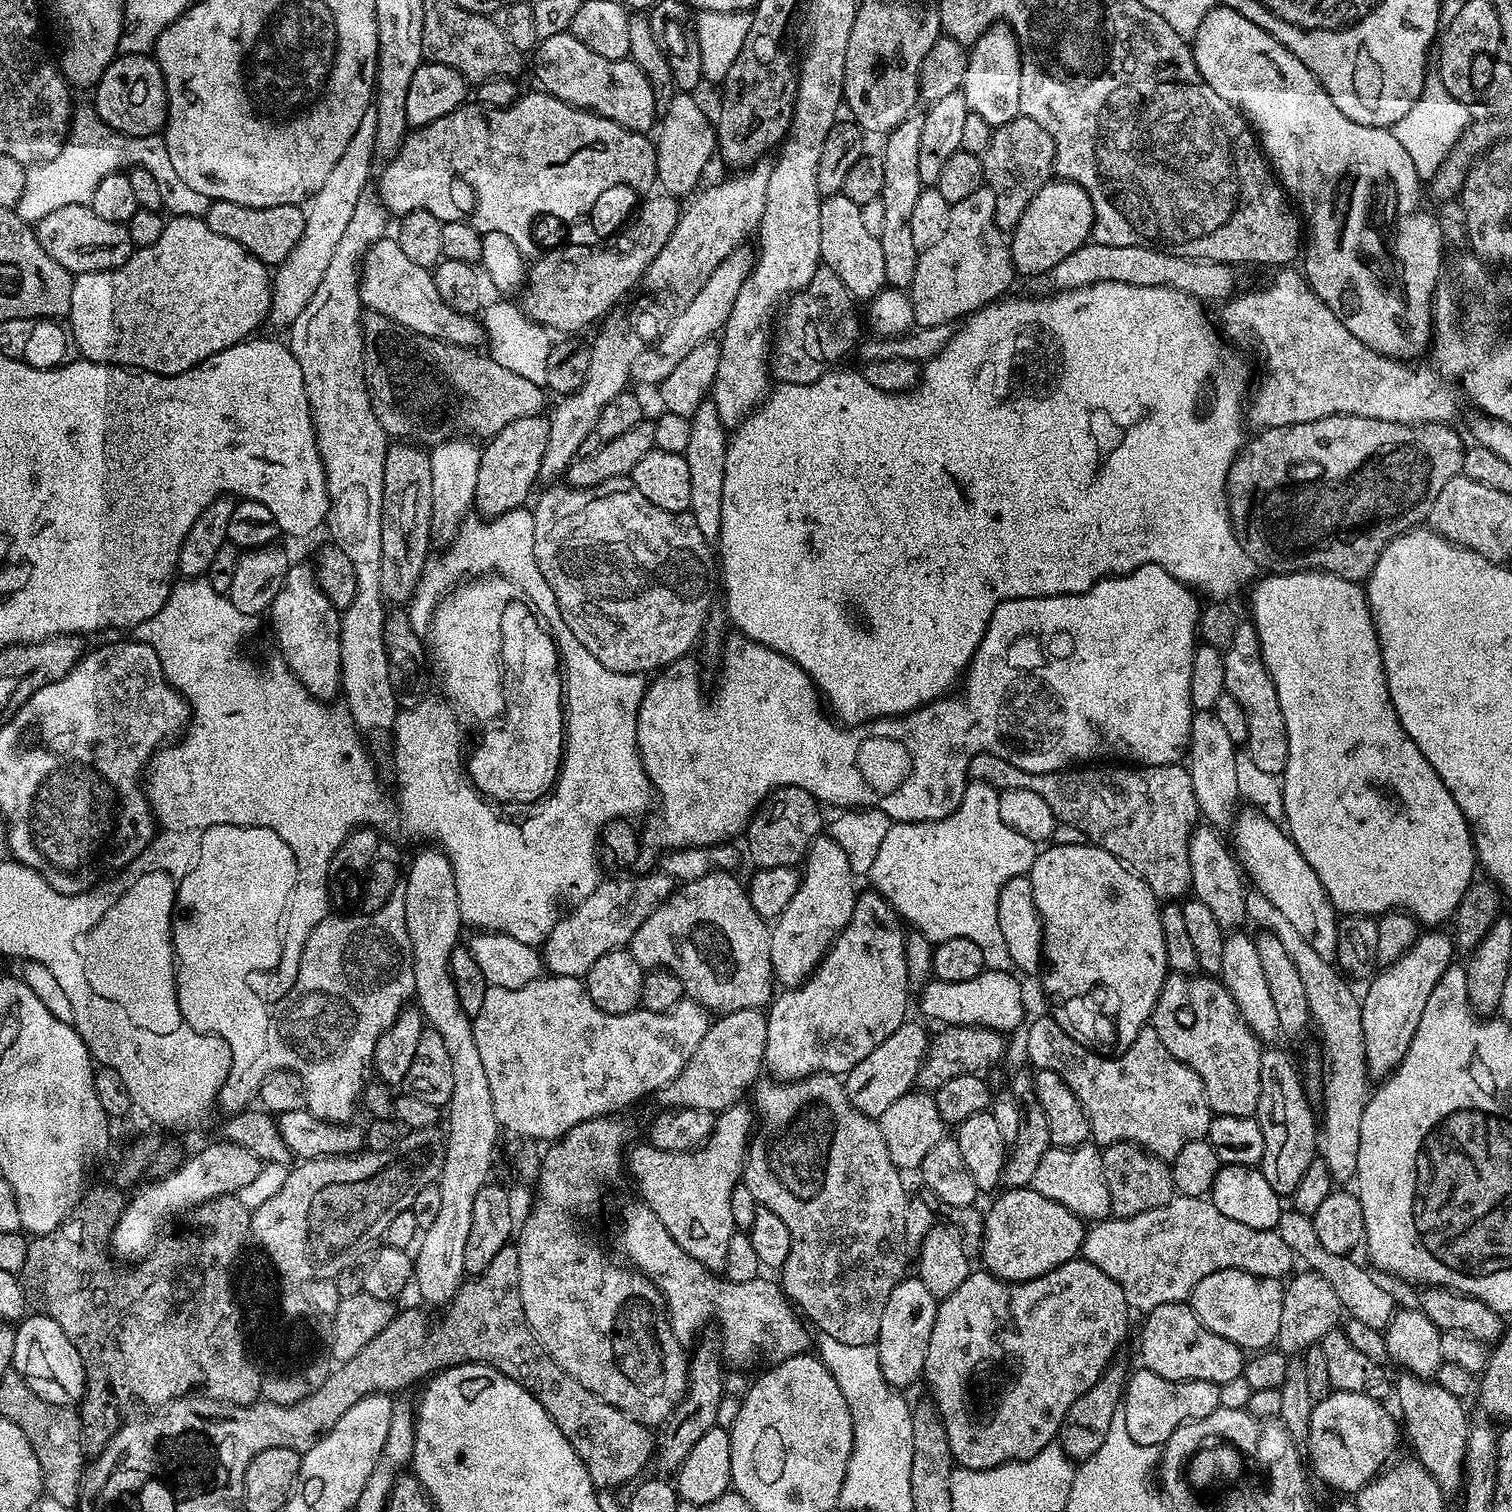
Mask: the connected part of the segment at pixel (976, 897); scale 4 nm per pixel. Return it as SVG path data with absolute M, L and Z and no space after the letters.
M973 781L967 785L962 802L956 807L954 813L947 815L946 818L931 820L930 822L913 820L913 822L898 823L897 821L891 823L888 832L886 832L886 837L884 838L882 845L880 845L878 853L872 863L868 880L871 880L872 882L871 887L879 893L889 905L896 909L897 915L906 922L908 920L915 931L920 932L927 937L929 943L937 944L942 941L949 941L950 938L970 938L971 941L977 943L979 950L982 951L983 962L989 971L1012 972L1013 959L1010 957L1010 950L1007 949L1006 940L998 925L998 894L1001 892L1001 887L1009 880L1009 878L1023 876L1031 871L1033 862L1036 860L1038 848L1035 841L1024 838L1022 834L1018 834L1017 831L1012 830L1002 822L1001 815L998 811L999 797L1000 792L989 786L989 784Z

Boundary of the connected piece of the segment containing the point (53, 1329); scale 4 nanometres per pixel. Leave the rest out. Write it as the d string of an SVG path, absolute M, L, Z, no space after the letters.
M28 1314L15 1329L12 1368L24 1379L26 1386L30 1386L38 1398L46 1398L46 1402L54 1402L63 1408L79 1405L79 1400L86 1396L82 1358L58 1322L39 1314Z

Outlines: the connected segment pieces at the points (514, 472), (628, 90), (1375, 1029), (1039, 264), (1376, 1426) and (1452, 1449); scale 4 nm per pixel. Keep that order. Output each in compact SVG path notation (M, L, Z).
M544 414L518 418L510 422L510 426L498 430L498 434L485 443L488 445L483 445L474 501L475 511L480 516L500 516L529 503L528 495L540 480L542 454L546 454L546 442L550 438L548 421L549 417Z
M567 31L554 34L554 38L539 41L530 64L531 67L532 64L536 67L539 87L551 96L557 96L562 102L572 104L575 108L585 108L602 118L610 118L610 122L618 122L618 126L631 132L648 134L652 127L652 131L657 127L654 90L650 90L646 74L642 74L642 70L638 70L638 66L630 58L602 58L602 54L594 54L590 46L582 46L582 42L578 42L571 31Z
M1424 930L1414 942L1414 946L1408 948L1408 953L1398 962L1387 965L1383 970L1377 971L1371 980L1367 981L1368 988L1362 992L1360 1000L1360 1013L1362 1014L1362 1034L1366 1046L1366 1058L1368 1059L1369 1077L1387 1078L1392 1071L1400 1065L1402 1058L1410 1050L1410 1044L1414 1042L1414 1034L1418 1030L1418 1022L1422 1022L1422 1014L1426 1014L1426 1002L1430 994L1434 994L1434 986L1438 986L1438 978L1446 974L1448 968L1453 967L1452 952L1454 953L1454 940L1444 930Z
M1053 178L1034 194L1026 214L1018 220L1018 226L1010 233L1012 267L1027 278L1035 278L1049 272L1062 258L1070 258L1074 250L1089 243L1092 223L1096 221L1090 194L1069 180Z
M1335 1390L1313 1403L1306 1433L1306 1456L1314 1472L1316 1467L1317 1474L1330 1487L1341 1488L1344 1494L1355 1494L1376 1479L1381 1469L1395 1457L1392 1455L1396 1452L1396 1443L1402 1440L1402 1432L1397 1417L1392 1417L1384 1407L1381 1401L1366 1398L1366 1394Z
M1401 1371L1394 1380L1394 1400L1400 1403L1399 1415L1402 1417L1402 1428L1406 1433L1406 1440L1412 1443L1415 1459L1425 1468L1434 1479L1438 1486L1446 1494L1459 1489L1464 1483L1466 1475L1466 1450L1468 1449L1468 1434L1470 1423L1468 1424L1468 1412L1463 1408L1462 1400L1449 1391L1444 1390L1440 1384L1423 1376L1414 1376L1410 1372Z

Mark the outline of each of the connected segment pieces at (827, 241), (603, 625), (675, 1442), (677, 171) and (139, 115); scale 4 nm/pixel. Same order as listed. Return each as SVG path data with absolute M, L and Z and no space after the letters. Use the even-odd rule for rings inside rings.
M844 195L826 196L820 201L820 258L823 267L834 270L842 278L842 286L850 290L857 302L871 302L886 287L886 265L882 258L879 236L870 234L862 222L859 204Z
M631 479L607 480L593 488L573 488L564 482L556 482L540 496L536 508L532 512L534 518L534 538L532 539L532 558L536 561L542 578L546 578L546 586L554 590L554 598L566 626L570 626L570 634L602 662L615 672L638 672L641 674L655 673L663 670L676 660L683 660L689 655L692 647L697 647L704 630L704 621L708 613L713 611L712 591L717 591L718 584L714 577L718 572L718 564L714 559L713 545L706 538L702 538L702 530L698 530L698 522L694 522L691 512L671 512L662 510L662 506L654 506L632 484Z
M700 1344L695 1345L696 1353L691 1353L688 1361L688 1389L685 1390L683 1398L678 1406L668 1415L662 1425L662 1431L658 1436L658 1460L669 1474L675 1473L680 1463L694 1450L695 1444L706 1435L706 1430L717 1427L718 1406L726 1395L724 1388L724 1372L720 1369L722 1356L717 1345ZM716 1347L716 1348L715 1348Z
M677 94L670 102L668 111L663 113L659 125L660 140L656 146L656 175L664 183L663 191L677 198L687 197L697 191L696 183L708 164L708 159L717 151L716 130L713 121L696 105L697 97L692 94Z
M120 54L94 85L96 113L104 124L128 136L155 136L168 123L168 95L162 70L148 54Z

